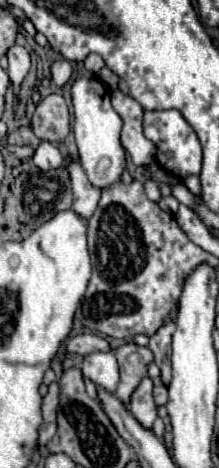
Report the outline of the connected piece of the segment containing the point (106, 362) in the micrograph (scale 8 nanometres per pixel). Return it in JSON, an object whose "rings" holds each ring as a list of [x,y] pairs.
{"rings":[[[113,351],[85,355],[83,375],[89,377],[95,385],[115,391],[119,381],[119,367],[117,367],[117,359],[113,357]]]}

